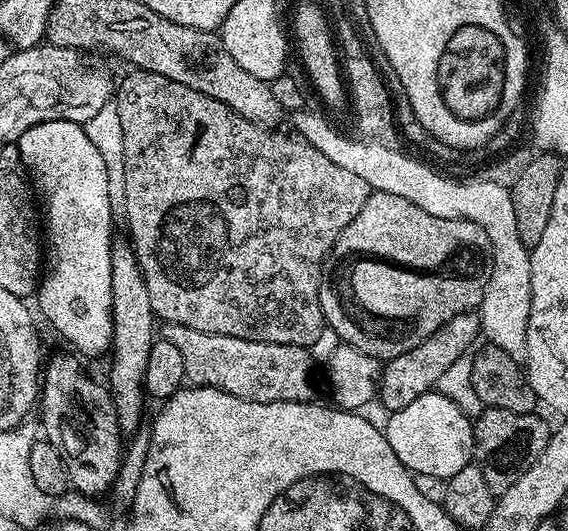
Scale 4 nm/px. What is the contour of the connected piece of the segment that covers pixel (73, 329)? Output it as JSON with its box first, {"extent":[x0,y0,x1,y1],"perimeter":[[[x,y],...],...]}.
{"extent":[19,120,113,355],"perimeter":[[[49,120],[37,124],[33,128],[26,130],[19,138],[19,151],[23,157],[22,165],[27,166],[27,170],[39,181],[39,186],[43,189],[43,194],[47,197],[47,222],[45,218],[45,265],[41,270],[41,277],[37,287],[37,299],[39,298],[39,310],[47,317],[47,322],[64,338],[67,342],[72,342],[76,346],[74,349],[80,355],[83,354],[103,354],[108,353],[111,345],[111,333],[113,324],[111,323],[111,186],[113,179],[105,172],[105,160],[101,160],[101,155],[97,153],[97,148],[89,140],[89,136],[83,130],[82,125],[69,120]]]}

